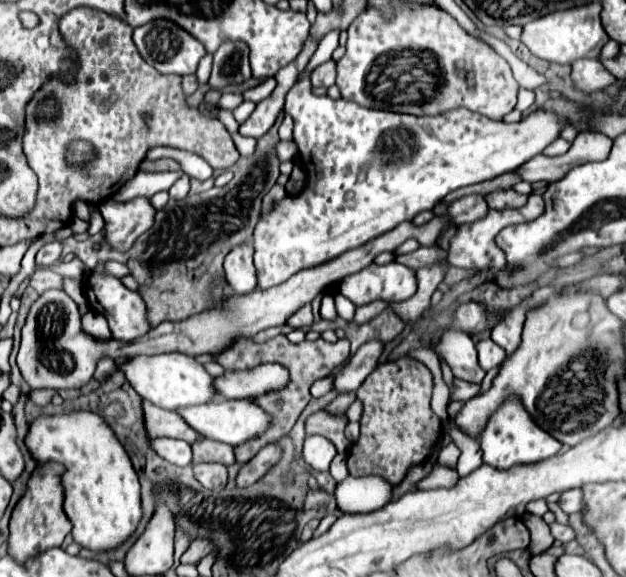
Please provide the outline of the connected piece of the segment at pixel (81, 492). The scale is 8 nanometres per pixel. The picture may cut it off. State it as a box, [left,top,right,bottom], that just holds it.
[24,411,142,551]

